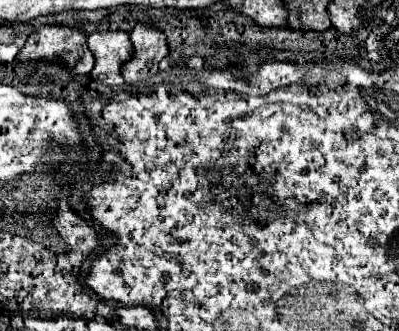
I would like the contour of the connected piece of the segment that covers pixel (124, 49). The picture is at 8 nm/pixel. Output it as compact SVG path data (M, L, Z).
M95 31L89 35L89 49L95 55L95 67L91 79L103 79L107 85L121 85L121 65L133 57L133 43L127 31Z

